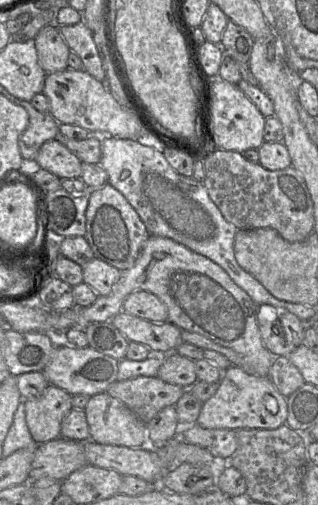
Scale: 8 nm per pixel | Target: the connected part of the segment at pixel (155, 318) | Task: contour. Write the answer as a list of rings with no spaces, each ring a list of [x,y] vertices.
[[[145,290],[130,293],[123,301],[122,311],[154,323],[168,321],[165,304],[156,295]]]

